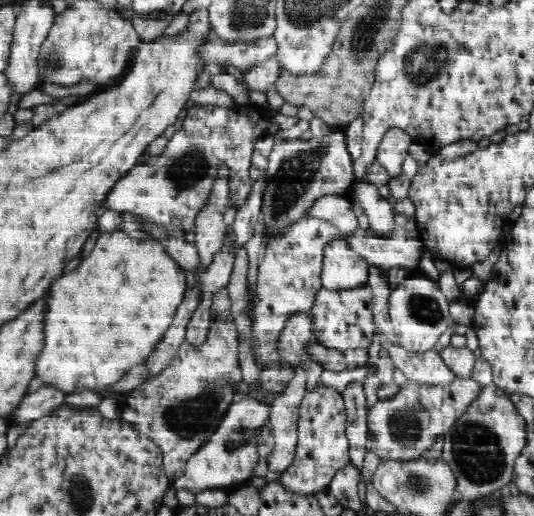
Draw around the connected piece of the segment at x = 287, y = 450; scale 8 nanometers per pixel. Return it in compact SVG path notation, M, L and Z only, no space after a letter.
M297 364L293 367L287 390L273 406L270 406L269 429L274 436L275 445L269 455L265 456L269 472L283 472L293 462L297 444L295 430L305 384L307 384L305 368Z

